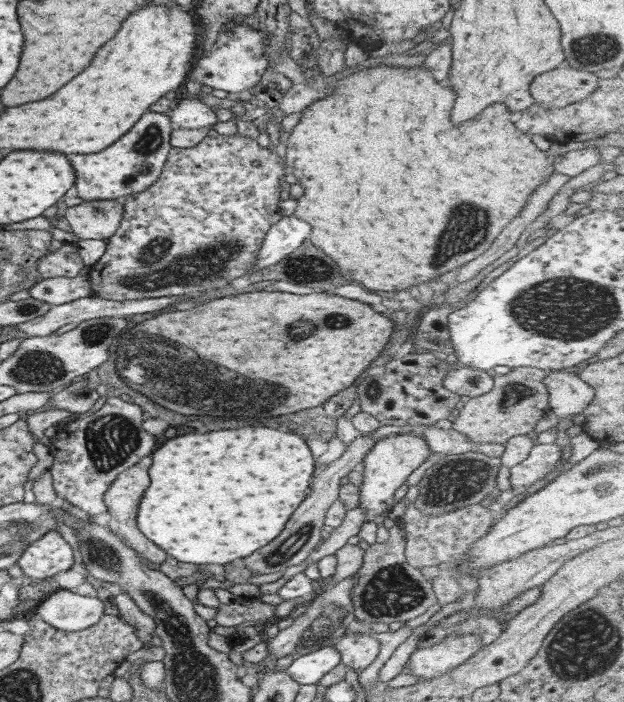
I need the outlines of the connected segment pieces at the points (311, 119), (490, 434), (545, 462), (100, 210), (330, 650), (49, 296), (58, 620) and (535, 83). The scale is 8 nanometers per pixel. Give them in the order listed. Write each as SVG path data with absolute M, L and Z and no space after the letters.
M375 64L375 66L369 66L369 68L359 68L357 72L351 72L347 76L335 78L335 82L331 86L333 88L327 94L331 98L321 98L321 100L315 100L313 104L306 106L301 111L299 122L293 126L291 132L284 136L284 164L296 178L297 184L303 188L303 195L297 198L292 214L295 215L295 218L303 220L311 226L311 236L308 236L308 239L319 250L323 250L333 262L337 262L339 274L343 278L355 280L369 290L393 292L393 290L409 288L413 284L431 280L439 274L445 274L445 272L449 272L453 268L459 268L461 264L473 260L493 242L493 238L501 232L501 228L511 218L515 218L519 214L519 210L521 210L527 198L531 196L531 192L545 184L546 178L553 171L557 171L553 166L553 158L547 156L545 151L537 149L531 143L529 136L513 126L513 123L509 120L507 107L503 104L491 104L491 106L487 106L487 110L479 112L477 118L471 118L471 120L467 120L459 126L453 126L449 122L449 110L453 106L453 92L449 88L439 86L423 66L392 68L391 66Z
M515 367L503 375L491 373L492 387L489 392L481 396L469 398L464 404L460 404L454 411L455 420L450 424L450 428L460 432L472 443L497 443L505 444L512 436L523 435L531 432L537 424L537 420L543 418L550 410L549 398L546 386L542 380L548 371L539 370L533 367Z
M534 444L519 464L509 468L511 492L515 496L523 495L533 483L541 484L549 472L557 470L559 460L561 460L561 447L557 444Z
M91 200L67 207L63 218L78 240L105 241L119 226L122 212L117 200Z
M333 645L324 646L293 658L286 668L287 676L299 685L315 685L340 661L341 654Z
M86 271L73 277L53 276L37 281L27 290L31 298L52 306L90 296L90 284Z
M59 588L55 592L47 595L43 601L37 604L37 610L32 610L32 614L57 630L78 631L92 624L95 624L103 615L103 604L97 598L81 596L74 590Z
M555 68L535 76L535 80L531 80L529 92L535 103L548 108L561 108L582 101L594 93L598 86L599 79L593 73L573 68Z

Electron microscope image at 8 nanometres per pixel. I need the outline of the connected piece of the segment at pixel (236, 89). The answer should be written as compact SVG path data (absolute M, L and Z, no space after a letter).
M227 21L226 24L220 26L220 29L216 35L215 42L207 48L207 52L202 52L199 60L195 62L195 67L190 71L191 76L188 80L195 81L204 86L211 87L214 90L221 90L226 94L237 94L246 90L253 89L254 86L261 80L265 67L267 67L267 60L265 60L265 48L266 34L259 29L250 27L245 22L236 25L235 23Z

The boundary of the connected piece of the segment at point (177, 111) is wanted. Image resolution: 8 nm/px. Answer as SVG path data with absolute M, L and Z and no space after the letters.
M189 96L181 99L175 108L166 113L173 129L203 129L211 128L217 123L213 108L209 108L200 101Z

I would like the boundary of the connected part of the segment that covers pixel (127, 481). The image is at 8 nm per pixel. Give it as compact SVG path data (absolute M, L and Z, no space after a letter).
M145 456L145 458L141 458L139 462L141 462L141 464L134 464L127 468L127 470L119 472L115 477L115 480L109 485L109 488L103 493L103 502L106 506L107 514L110 516L110 521L107 527L111 530L111 533L115 533L127 547L133 549L135 555L139 558L159 565L161 562L165 562L167 554L165 554L163 550L159 550L155 544L151 544L147 538L143 538L143 534L139 532L139 529L135 524L135 514L137 514L139 498L143 496L143 490L145 490L147 484L149 484L147 468L149 468L151 460Z

